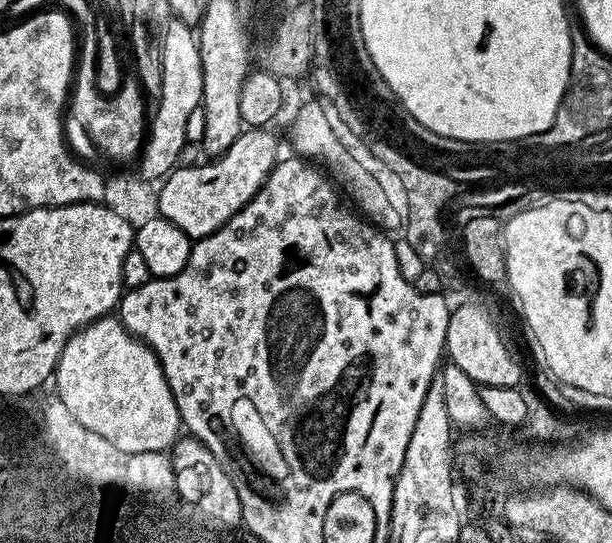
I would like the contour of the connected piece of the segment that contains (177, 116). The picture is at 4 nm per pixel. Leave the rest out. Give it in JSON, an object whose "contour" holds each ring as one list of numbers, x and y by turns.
{"contour":[[174,18,165,26,165,33,160,40,161,52,161,93,156,100,157,112,152,112,151,122,147,127,141,159,140,178,164,180,165,176,176,167,179,149,186,143,187,117,191,109,200,107,203,93,203,73,201,72,201,48,198,36,190,24]]}

